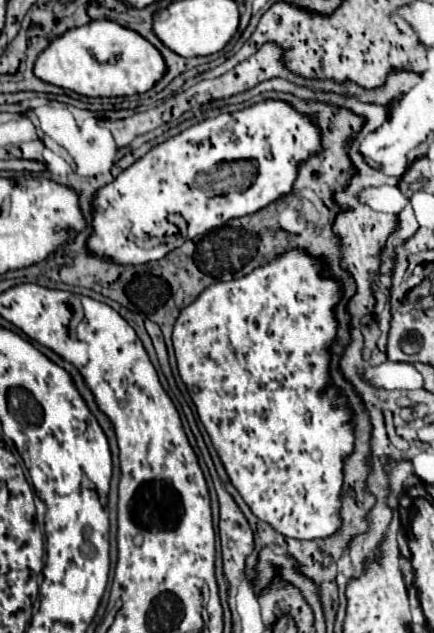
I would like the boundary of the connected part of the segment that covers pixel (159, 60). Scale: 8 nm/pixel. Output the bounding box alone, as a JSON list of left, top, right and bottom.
[34,21,166,97]

